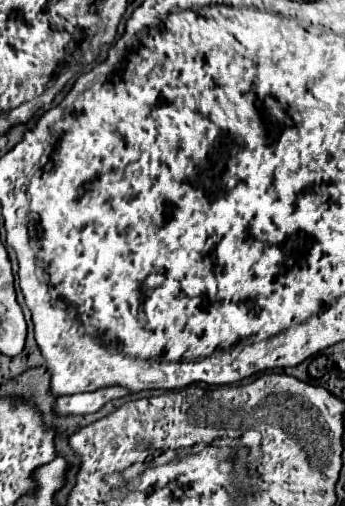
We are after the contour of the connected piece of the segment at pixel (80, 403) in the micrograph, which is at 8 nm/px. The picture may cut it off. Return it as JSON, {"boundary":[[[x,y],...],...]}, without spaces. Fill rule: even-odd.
{"boundary":[[[120,385],[112,387],[102,387],[94,393],[82,393],[82,395],[70,395],[70,397],[60,397],[56,401],[56,413],[62,415],[84,415],[84,413],[96,413],[104,403],[112,399],[122,399],[130,395],[130,389],[124,389]]]}

